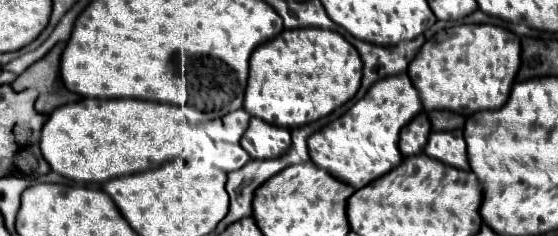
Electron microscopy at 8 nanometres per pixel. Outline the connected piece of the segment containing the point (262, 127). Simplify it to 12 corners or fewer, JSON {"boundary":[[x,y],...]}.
{"boundary":[[252,118],[240,146],[254,160],[282,156],[290,130]]}

